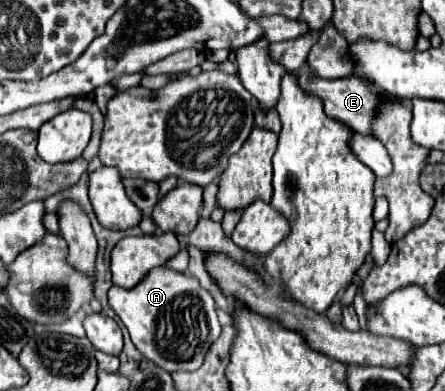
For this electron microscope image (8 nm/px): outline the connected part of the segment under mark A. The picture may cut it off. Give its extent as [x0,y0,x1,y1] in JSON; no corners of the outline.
[108,266,220,372]

